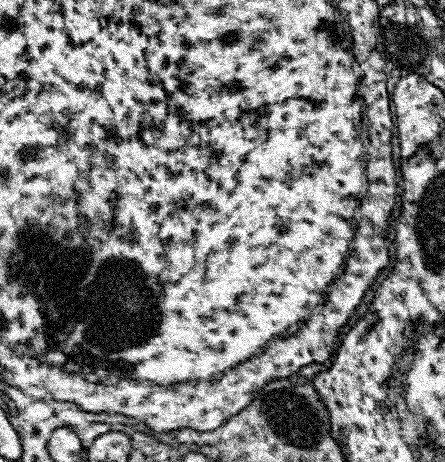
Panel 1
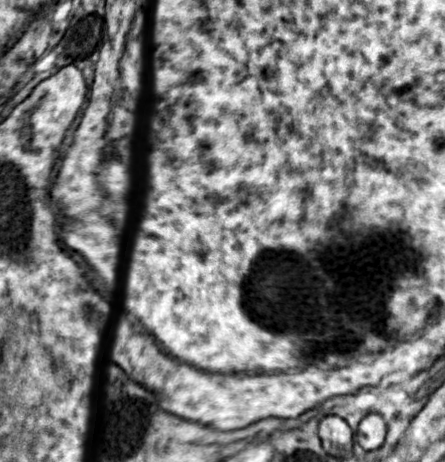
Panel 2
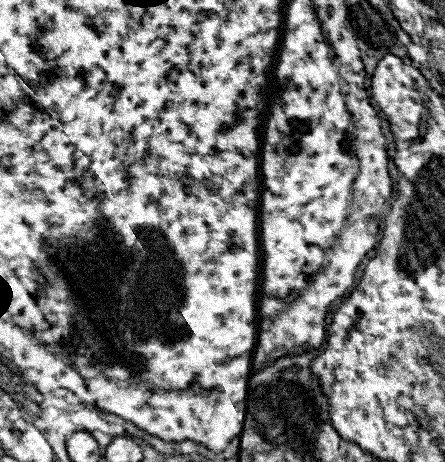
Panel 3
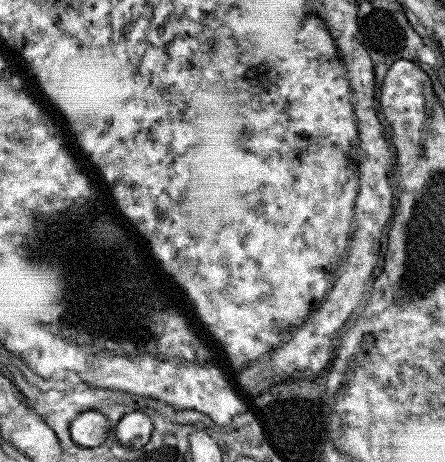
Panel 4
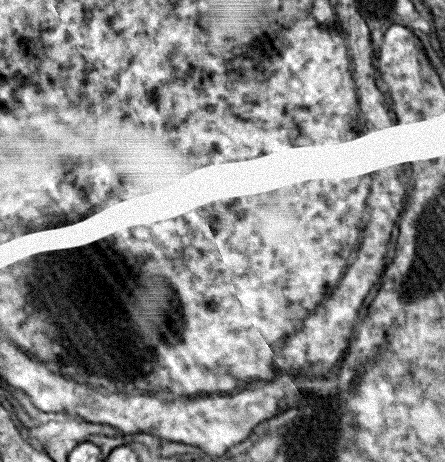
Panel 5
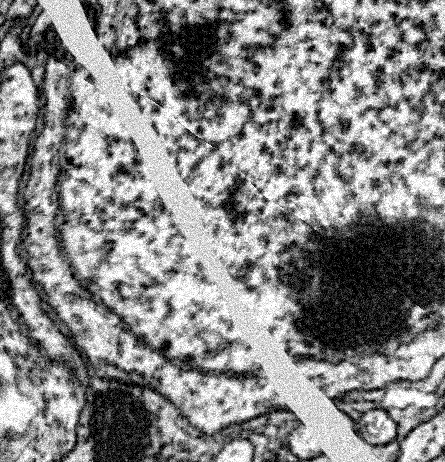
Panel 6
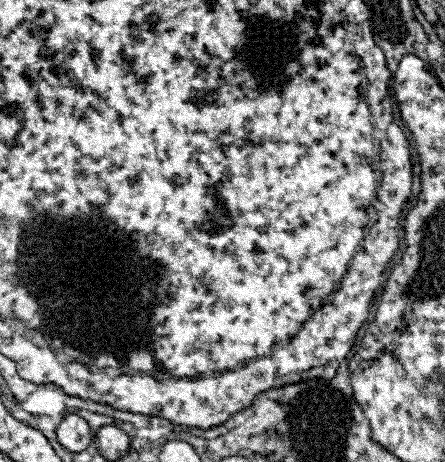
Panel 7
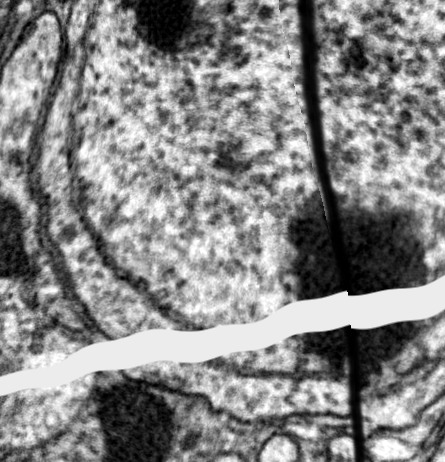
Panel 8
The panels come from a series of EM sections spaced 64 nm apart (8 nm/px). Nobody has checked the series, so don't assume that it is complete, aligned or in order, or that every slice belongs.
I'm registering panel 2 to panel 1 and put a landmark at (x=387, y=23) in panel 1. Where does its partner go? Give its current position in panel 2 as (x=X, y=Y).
(x=99, y=13)

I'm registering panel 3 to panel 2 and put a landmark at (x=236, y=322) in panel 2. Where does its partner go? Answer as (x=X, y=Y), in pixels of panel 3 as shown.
(x=193, y=312)

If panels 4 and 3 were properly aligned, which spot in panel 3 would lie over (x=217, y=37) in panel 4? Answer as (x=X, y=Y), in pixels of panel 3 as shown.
(x=246, y=12)

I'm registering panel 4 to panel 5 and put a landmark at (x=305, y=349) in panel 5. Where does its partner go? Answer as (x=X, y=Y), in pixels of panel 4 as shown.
(x=293, y=360)

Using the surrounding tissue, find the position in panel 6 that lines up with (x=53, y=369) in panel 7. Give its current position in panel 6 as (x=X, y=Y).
(x=397, y=365)

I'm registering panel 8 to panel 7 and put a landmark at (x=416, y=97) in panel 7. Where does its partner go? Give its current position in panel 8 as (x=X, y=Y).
(x=42, y=57)

